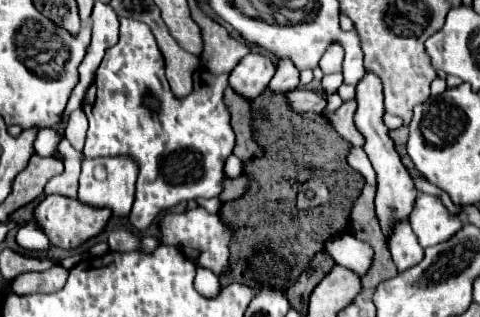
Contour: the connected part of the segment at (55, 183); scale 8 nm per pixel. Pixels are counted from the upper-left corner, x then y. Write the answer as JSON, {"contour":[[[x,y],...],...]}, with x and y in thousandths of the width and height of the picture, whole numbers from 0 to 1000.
{"contour":[[[129,438],[129,483],[138,489],[138,533],[133,533],[129,552],[104,565],[104,577],[92,596],[92,615],[113,615],[117,609],[117,615],[133,615],[142,628],[158,628],[171,483],[154,476],[154,464],[142,451],[142,438]]]}

